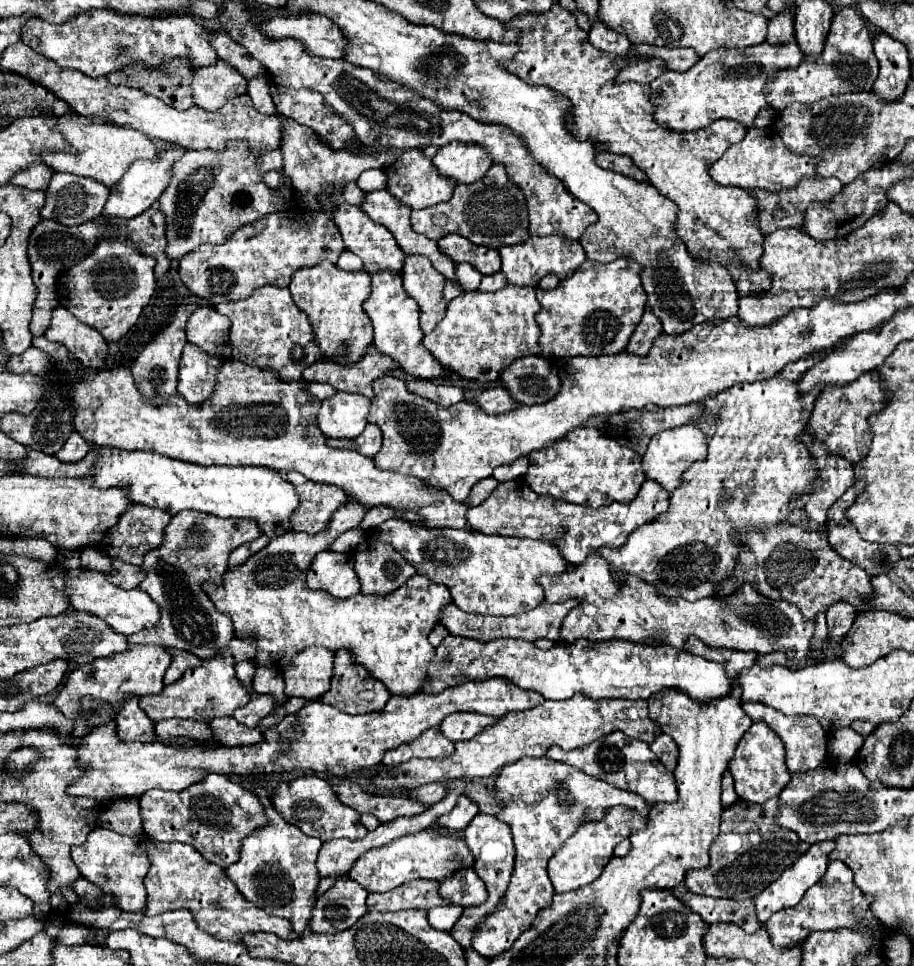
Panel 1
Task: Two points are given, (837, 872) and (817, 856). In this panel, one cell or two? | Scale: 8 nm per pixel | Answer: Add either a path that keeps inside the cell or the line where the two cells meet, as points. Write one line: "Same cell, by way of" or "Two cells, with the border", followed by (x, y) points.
Two cells, with the border (768, 919), (778, 911), (788, 907), (795, 907), (802, 900), (804, 893), (826, 874), (830, 861)

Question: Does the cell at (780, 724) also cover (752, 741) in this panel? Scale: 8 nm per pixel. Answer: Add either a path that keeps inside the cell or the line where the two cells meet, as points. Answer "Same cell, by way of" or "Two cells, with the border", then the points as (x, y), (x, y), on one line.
Two cells, with the border (753, 722), (764, 721), (776, 735), (780, 736), (785, 749), (786, 767), (792, 774)

